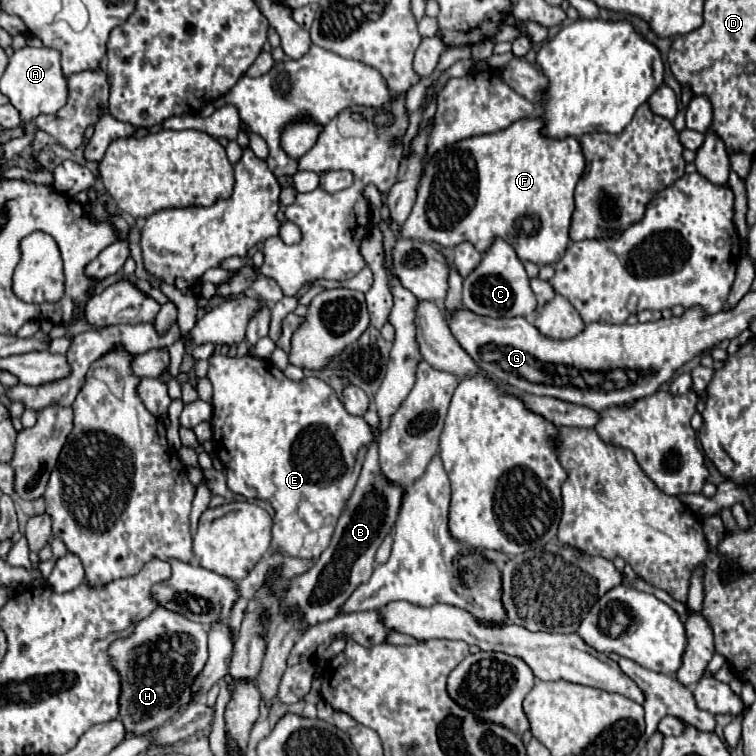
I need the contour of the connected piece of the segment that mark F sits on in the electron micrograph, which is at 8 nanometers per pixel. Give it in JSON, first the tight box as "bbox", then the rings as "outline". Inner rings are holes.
{"bbox":[400,117,584,265],"outline":[[[524,117],[512,123],[508,129],[470,137],[438,151],[426,165],[426,173],[418,185],[414,209],[400,227],[400,235],[408,239],[434,241],[444,249],[452,249],[462,241],[470,241],[480,253],[492,245],[494,237],[502,237],[504,241],[512,241],[510,245],[516,249],[522,261],[552,265],[562,259],[570,243],[568,231],[574,213],[574,187],[584,171],[584,159],[576,137],[550,139],[542,135],[544,127],[546,123],[542,123],[542,117]]]}

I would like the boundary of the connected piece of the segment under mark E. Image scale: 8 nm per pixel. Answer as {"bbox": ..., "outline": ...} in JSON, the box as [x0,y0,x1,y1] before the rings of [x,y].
{"bbox":[208,353,372,559],"outline":[[[214,353],[208,363],[208,379],[214,387],[212,443],[226,469],[228,487],[234,493],[244,495],[246,499],[266,499],[274,507],[274,551],[288,557],[318,559],[328,547],[336,521],[360,475],[366,447],[372,439],[370,427],[362,417],[352,417],[350,413],[346,413],[334,389],[318,377],[290,381],[274,363],[252,355],[230,357],[224,353]]]}

